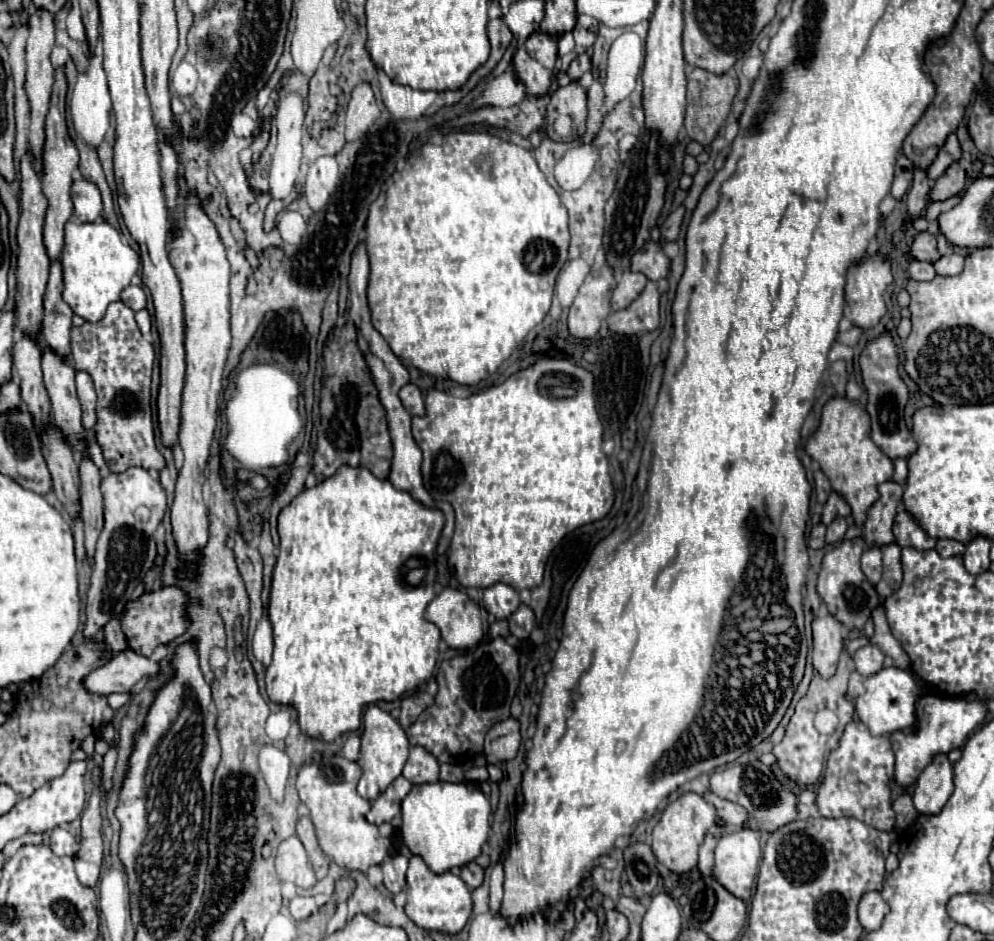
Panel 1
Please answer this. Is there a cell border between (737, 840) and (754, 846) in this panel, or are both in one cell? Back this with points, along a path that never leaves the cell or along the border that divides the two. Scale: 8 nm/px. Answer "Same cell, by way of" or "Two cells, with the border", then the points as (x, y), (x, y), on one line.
Same cell, by way of (744, 846)

